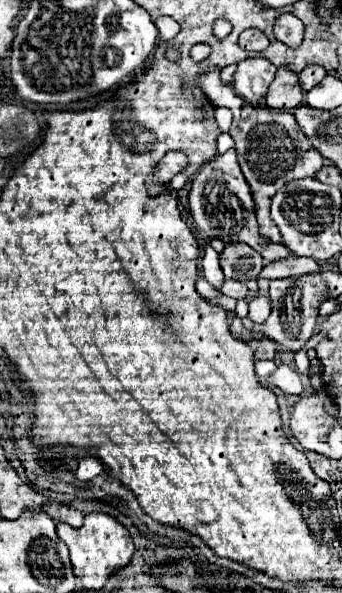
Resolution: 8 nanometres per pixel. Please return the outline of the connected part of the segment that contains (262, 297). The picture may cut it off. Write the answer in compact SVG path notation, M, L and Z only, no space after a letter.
M257 279L259 283L259 295L255 299L249 301L249 319L253 323L263 323L269 313L271 313L271 305L269 305L269 279Z

